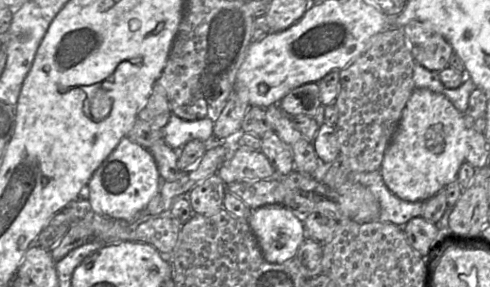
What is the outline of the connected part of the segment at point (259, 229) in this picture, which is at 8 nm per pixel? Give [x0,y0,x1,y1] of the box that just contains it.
[248,205,306,264]

